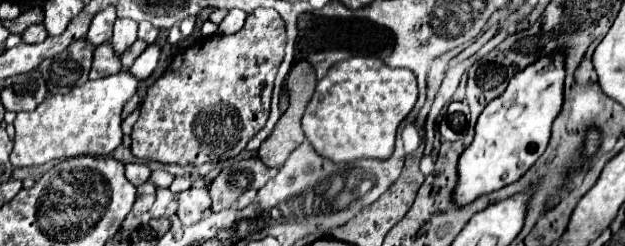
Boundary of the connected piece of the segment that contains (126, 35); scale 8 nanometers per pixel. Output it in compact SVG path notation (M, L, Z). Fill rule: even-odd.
M117 18L115 26L113 26L113 38L111 38L115 54L121 56L135 40L137 40L137 22L131 22L127 18L125 20Z

